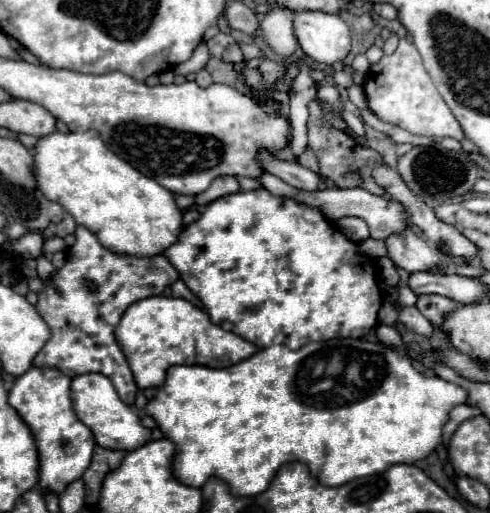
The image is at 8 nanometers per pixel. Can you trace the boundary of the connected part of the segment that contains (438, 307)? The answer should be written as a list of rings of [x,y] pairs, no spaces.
[[[429,293],[429,295],[419,295],[415,307],[417,307],[433,325],[441,325],[443,317],[445,317],[451,309],[455,309],[457,303],[451,301],[451,299],[447,299],[447,297],[443,297],[443,295],[433,295],[433,293]]]

